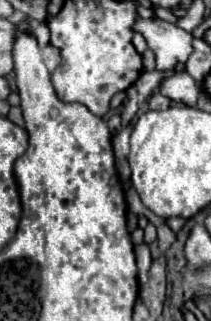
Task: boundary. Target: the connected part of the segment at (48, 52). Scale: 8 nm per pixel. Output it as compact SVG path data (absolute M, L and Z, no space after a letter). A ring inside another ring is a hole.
M46 45L46 47L42 49L42 57L44 57L44 61L46 61L48 71L54 71L54 69L60 65L60 51L58 51L56 47L52 47L52 45Z

